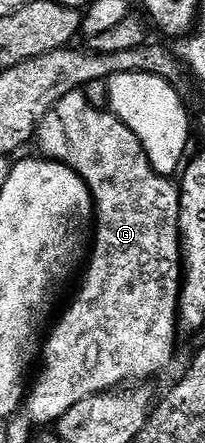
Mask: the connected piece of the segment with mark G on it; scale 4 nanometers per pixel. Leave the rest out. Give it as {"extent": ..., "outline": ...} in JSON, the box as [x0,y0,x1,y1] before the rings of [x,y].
{"extent":[24,91,184,426],"outline":[[[75,91],[64,95],[62,99],[57,101],[48,111],[48,115],[42,124],[38,126],[36,134],[36,145],[38,145],[43,154],[47,158],[62,162],[63,165],[69,165],[81,175],[86,181],[86,186],[90,189],[90,196],[94,199],[94,211],[96,214],[96,228],[92,233],[92,248],[88,253],[88,264],[85,266],[86,278],[82,281],[82,286],[78,289],[78,294],[74,297],[74,302],[67,307],[62,313],[62,318],[58,322],[53,322],[52,328],[49,330],[48,336],[45,338],[44,344],[40,349],[40,362],[42,361],[42,370],[38,373],[38,378],[33,378],[32,388],[27,392],[24,398],[24,413],[31,418],[35,426],[50,425],[57,423],[64,414],[72,407],[76,407],[76,403],[80,403],[80,399],[88,399],[95,397],[97,393],[108,393],[117,390],[119,387],[125,386],[127,383],[142,383],[145,377],[154,377],[157,373],[162,373],[174,361],[174,336],[180,330],[180,310],[178,307],[178,299],[182,295],[182,279],[184,276],[184,265],[180,260],[182,255],[182,235],[178,232],[178,224],[180,223],[180,211],[182,210],[182,194],[179,186],[175,184],[169,177],[162,177],[152,167],[152,163],[144,147],[140,143],[140,139],[136,139],[136,135],[128,128],[119,117],[115,117],[113,113],[105,108],[97,109],[88,98],[85,92]]]}

